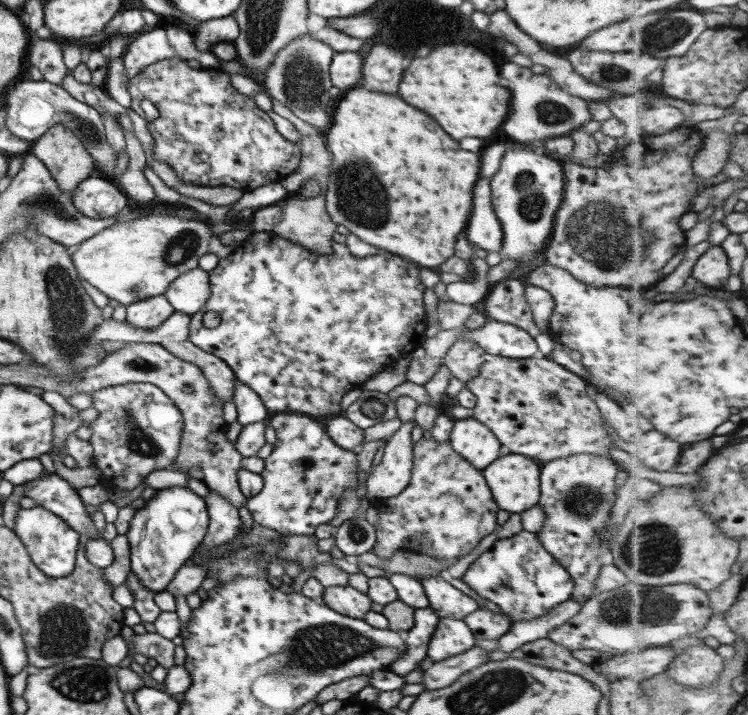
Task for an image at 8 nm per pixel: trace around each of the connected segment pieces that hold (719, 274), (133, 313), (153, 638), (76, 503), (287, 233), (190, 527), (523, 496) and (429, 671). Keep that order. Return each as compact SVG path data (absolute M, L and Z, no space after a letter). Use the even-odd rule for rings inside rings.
M722 245L713 246L703 254L692 273L699 284L716 289L726 288L732 274L731 257Z
M164 295L151 296L127 306L126 322L133 327L153 329L168 320L174 312L175 308Z
M156 631L154 633L135 634L132 642L127 644L128 648L133 648L133 652L144 654L148 658L154 658L158 665L167 669L174 666L174 647L172 641L164 638Z
M55 472L24 484L26 495L33 498L38 506L48 509L64 520L70 528L80 535L88 535L91 540L103 539L96 530L93 520L88 518L88 508L81 501L77 490L67 480L60 478Z
M326 186L321 189L318 196L312 198L292 197L282 204L283 215L280 222L273 226L272 233L302 245L316 254L328 254L333 251L333 236L336 233L337 224L334 223L325 207Z
M189 487L160 489L140 509L136 509L130 522L128 538L131 572L154 594L167 590L176 572L184 565L204 541L209 527L209 514L205 499Z
M504 452L484 470L483 475L490 487L496 505L509 513L521 514L539 502L541 463L521 454Z
M472 647L470 650L429 664L423 668L422 684L425 690L440 690L452 684L465 672L482 666L487 663L490 656L488 651L480 647Z

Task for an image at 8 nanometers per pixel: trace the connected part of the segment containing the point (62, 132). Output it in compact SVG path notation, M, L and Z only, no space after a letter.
M61 124L51 126L40 138L32 142L29 150L50 171L56 179L60 191L72 194L75 188L84 180L96 174L96 163L86 147L73 132Z

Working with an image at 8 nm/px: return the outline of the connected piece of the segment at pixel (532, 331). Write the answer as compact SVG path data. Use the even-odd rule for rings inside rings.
M504 279L496 283L484 299L484 314L489 320L514 324L533 338L540 333L520 280Z

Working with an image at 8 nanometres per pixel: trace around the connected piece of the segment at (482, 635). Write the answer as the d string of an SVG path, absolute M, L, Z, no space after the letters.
M477 609L465 616L463 621L475 634L475 638L491 642L504 636L512 624L507 614L495 613L489 609Z

